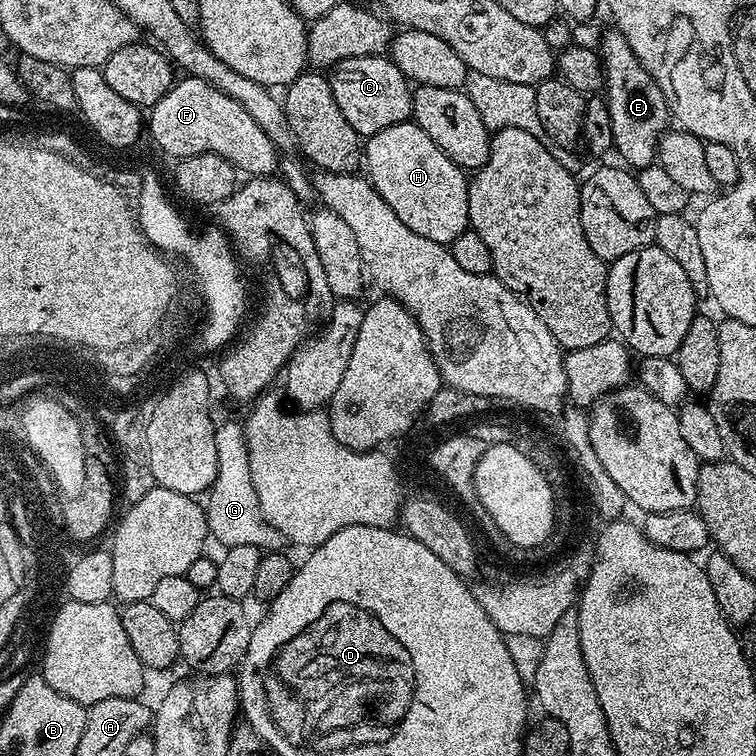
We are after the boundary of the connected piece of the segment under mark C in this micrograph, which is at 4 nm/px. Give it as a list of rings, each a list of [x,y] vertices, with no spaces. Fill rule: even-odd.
[[[387,55],[346,58],[332,65],[327,78],[338,110],[342,110],[346,122],[354,126],[361,138],[378,134],[378,130],[386,130],[386,126],[398,126],[412,120],[413,85]]]

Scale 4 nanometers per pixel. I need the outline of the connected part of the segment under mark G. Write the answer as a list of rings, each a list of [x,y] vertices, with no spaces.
[[[238,419],[215,425],[214,450],[218,450],[218,474],[206,493],[206,515],[211,539],[224,544],[225,549],[249,544],[261,550],[272,550],[281,543],[278,529],[262,514],[258,494],[248,467],[248,439],[243,423]]]

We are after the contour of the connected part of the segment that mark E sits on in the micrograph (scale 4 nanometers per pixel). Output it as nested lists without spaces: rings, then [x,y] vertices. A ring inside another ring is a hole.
[[[609,30],[603,33],[598,53],[603,64],[604,84],[602,95],[608,101],[612,123],[612,148],[621,156],[629,169],[649,168],[656,160],[656,146],[660,137],[670,128],[668,103],[658,82],[642,66],[630,50],[630,42],[622,33]]]

